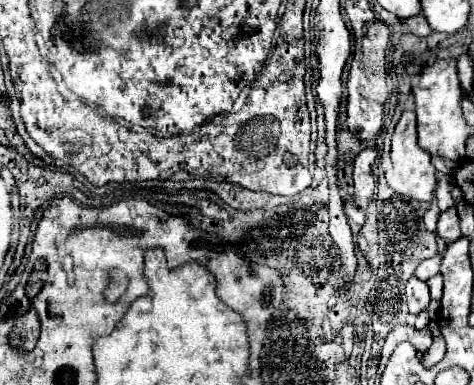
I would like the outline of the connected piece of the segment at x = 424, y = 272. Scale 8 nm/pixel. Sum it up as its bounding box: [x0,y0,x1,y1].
[415,256,441,282]

